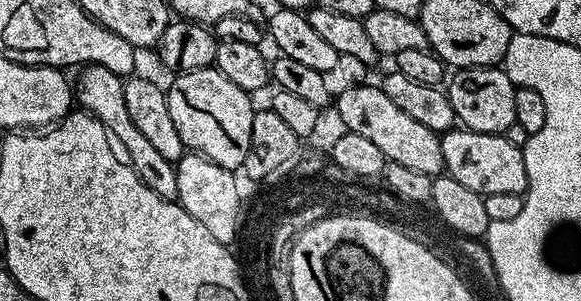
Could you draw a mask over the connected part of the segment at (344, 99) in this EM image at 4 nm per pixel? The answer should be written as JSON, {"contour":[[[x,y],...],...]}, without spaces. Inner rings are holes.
{"contour":[[[357,84],[354,88],[345,88],[336,93],[337,116],[345,123],[344,127],[355,134],[363,134],[374,146],[383,150],[386,161],[399,162],[399,166],[407,166],[410,170],[420,170],[428,176],[439,176],[445,172],[443,162],[443,146],[438,133],[427,130],[420,122],[415,122],[404,110],[399,110],[387,94],[379,86],[373,88],[369,84]]]}

